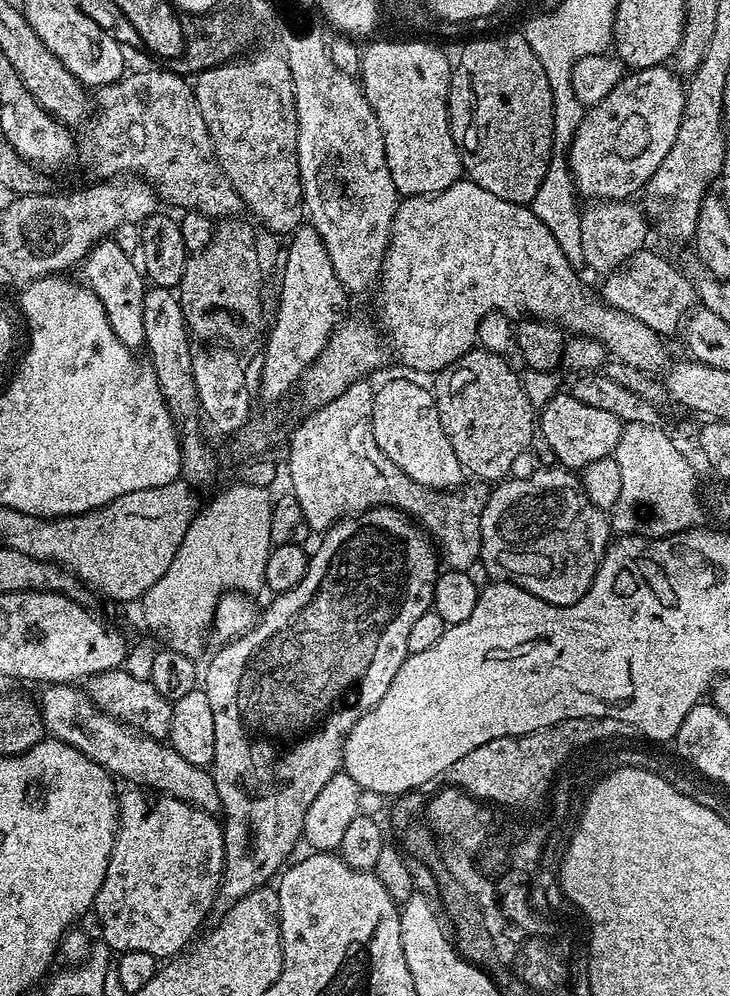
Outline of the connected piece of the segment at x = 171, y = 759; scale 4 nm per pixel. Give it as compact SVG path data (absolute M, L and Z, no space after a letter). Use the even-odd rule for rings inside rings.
M50 684L43 689L44 692L38 699L38 707L40 710L40 717L44 722L45 733L53 740L61 740L62 742L69 745L69 747L74 750L81 752L86 756L86 758L93 760L98 764L98 766L107 770L107 772L114 778L119 778L120 776L124 780L129 780L128 784L132 786L139 786L141 789L149 790L148 788L153 788L154 793L159 794L161 797L172 797L174 799L181 800L183 803L191 804L192 807L200 809L201 812L216 814L221 811L220 799L218 798L218 786L214 786L214 778L212 777L211 771L208 768L199 768L194 766L190 762L186 762L186 758L182 758L182 754L178 754L171 746L167 743L151 740L148 736L143 736L140 732L135 732L132 728L129 728L126 724L121 724L119 720L116 720L112 716L107 716L106 713L101 708L96 707L88 698L87 691L81 690L79 692L79 687L70 684Z

